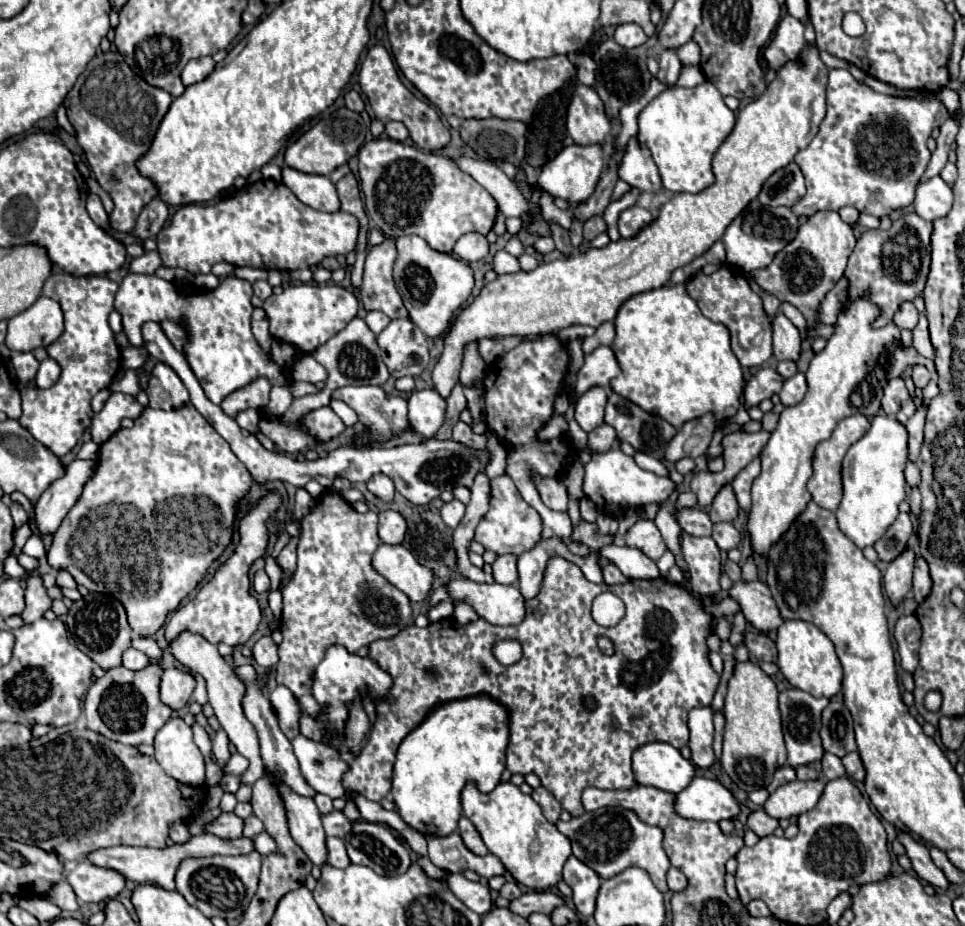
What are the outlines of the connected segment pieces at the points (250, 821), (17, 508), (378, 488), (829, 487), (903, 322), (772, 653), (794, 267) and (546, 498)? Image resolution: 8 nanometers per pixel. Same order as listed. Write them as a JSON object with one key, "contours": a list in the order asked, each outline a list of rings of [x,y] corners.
{"contours":[[[[250,815],[250,817],[244,819],[244,831],[242,831],[244,837],[254,837],[260,831],[264,831],[264,825],[256,815]]],[[[12,501],[12,505],[10,505],[10,511],[12,511],[12,519],[14,519],[14,527],[20,527],[22,523],[26,523],[26,521],[28,521],[28,515],[26,515],[26,511],[24,511],[24,507],[22,507],[20,503]]],[[[378,473],[378,475],[372,475],[370,481],[368,481],[368,491],[374,493],[378,499],[382,499],[384,503],[390,503],[394,499],[394,483],[392,479],[388,479],[386,475]]],[[[852,415],[852,417],[846,417],[842,419],[836,429],[832,431],[832,437],[826,439],[826,441],[820,441],[816,445],[816,451],[814,451],[814,457],[812,457],[812,477],[808,481],[808,491],[812,495],[812,499],[824,507],[824,509],[830,509],[830,511],[836,511],[838,505],[840,505],[840,499],[842,499],[842,479],[840,479],[840,463],[842,463],[842,457],[846,455],[848,447],[852,443],[856,443],[870,427],[870,421],[864,417],[864,415]]],[[[910,301],[902,303],[900,309],[894,315],[894,323],[900,329],[910,329],[912,331],[916,327],[916,323],[918,323],[918,311],[916,311],[914,303],[910,303]]],[[[744,631],[744,645],[752,657],[764,663],[776,663],[778,661],[778,649],[776,643],[760,631]]],[[[818,211],[816,215],[800,223],[796,239],[792,239],[792,243],[788,243],[784,251],[778,251],[776,259],[766,269],[756,269],[750,275],[764,291],[776,295],[780,301],[788,301],[798,307],[808,325],[814,327],[816,307],[836,285],[836,279],[842,277],[854,243],[856,237],[852,233],[852,227],[844,223],[836,211]]],[[[534,477],[540,497],[544,501],[546,507],[554,509],[554,511],[564,511],[568,513],[568,493],[562,481],[558,479],[542,479],[542,477]]]]}

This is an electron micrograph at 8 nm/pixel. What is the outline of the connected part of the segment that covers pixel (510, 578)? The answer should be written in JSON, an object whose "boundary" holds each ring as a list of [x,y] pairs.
{"boundary":[[[500,555],[494,563],[492,563],[492,569],[494,569],[494,579],[496,583],[502,583],[502,585],[514,585],[518,581],[518,571],[516,571],[516,555]]]}

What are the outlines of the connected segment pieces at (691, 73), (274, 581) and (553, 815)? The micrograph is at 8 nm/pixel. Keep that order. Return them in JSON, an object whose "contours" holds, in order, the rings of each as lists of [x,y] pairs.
{"contours":[[[[684,67],[680,71],[680,77],[678,77],[676,85],[678,87],[696,87],[696,85],[700,85],[704,81],[706,79],[704,79],[704,75],[702,75],[702,71],[698,67]]],[[[270,555],[266,556],[264,569],[271,581],[270,590],[271,591],[277,590],[281,582],[281,569],[277,565],[275,559],[272,556]]],[[[536,787],[536,789],[532,791],[532,799],[542,807],[544,817],[546,817],[550,823],[556,823],[556,821],[560,819],[560,811],[562,811],[562,807],[560,807],[560,803],[556,801],[556,797],[554,797],[548,789],[544,789],[544,787]]]]}

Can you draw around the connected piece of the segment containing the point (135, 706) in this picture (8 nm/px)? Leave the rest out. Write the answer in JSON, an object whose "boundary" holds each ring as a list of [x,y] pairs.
{"boundary":[[[150,663],[142,671],[130,671],[122,665],[108,669],[106,675],[96,679],[86,693],[84,717],[88,729],[126,745],[134,745],[134,747],[138,747],[140,743],[150,745],[154,741],[156,731],[172,715],[172,709],[166,707],[158,697],[160,675],[162,675],[162,667],[158,663]]]}

